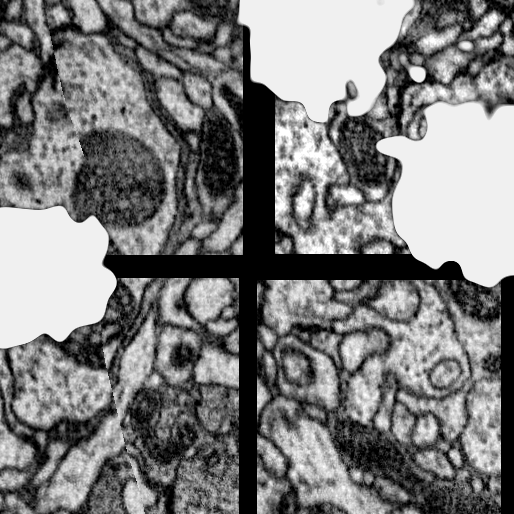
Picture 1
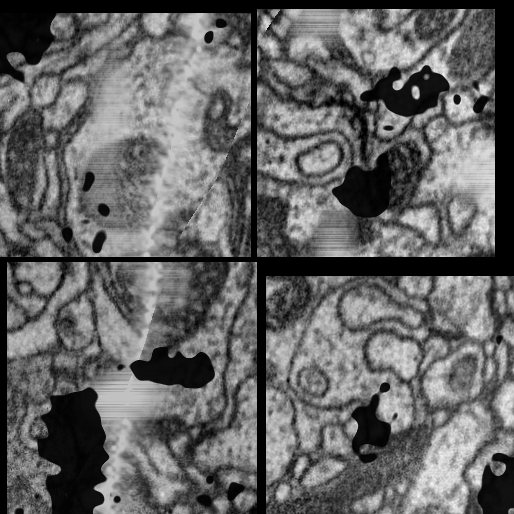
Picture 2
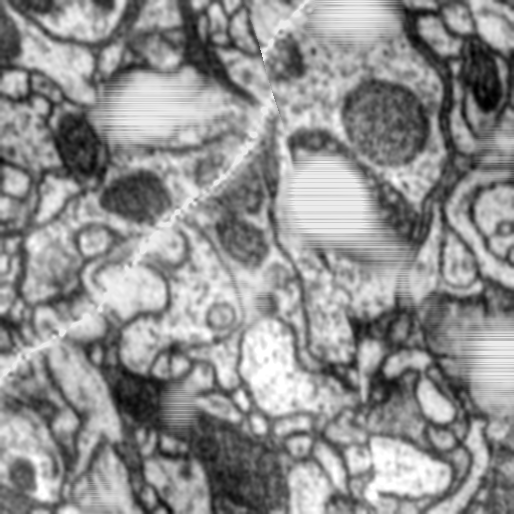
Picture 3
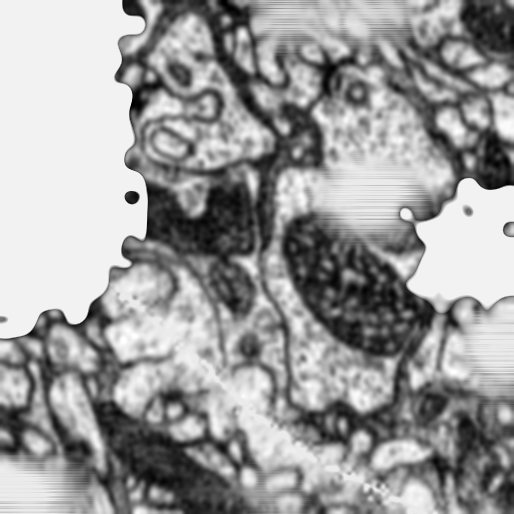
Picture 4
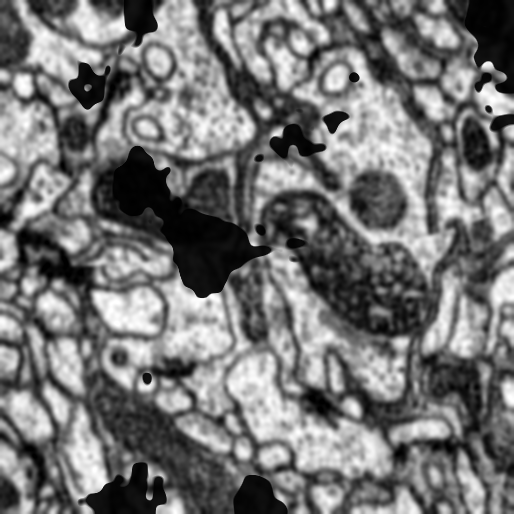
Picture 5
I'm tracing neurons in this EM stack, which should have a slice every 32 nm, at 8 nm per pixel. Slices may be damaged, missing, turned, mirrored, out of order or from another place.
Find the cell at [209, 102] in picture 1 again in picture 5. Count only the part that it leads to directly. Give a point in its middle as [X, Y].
[456, 82]

